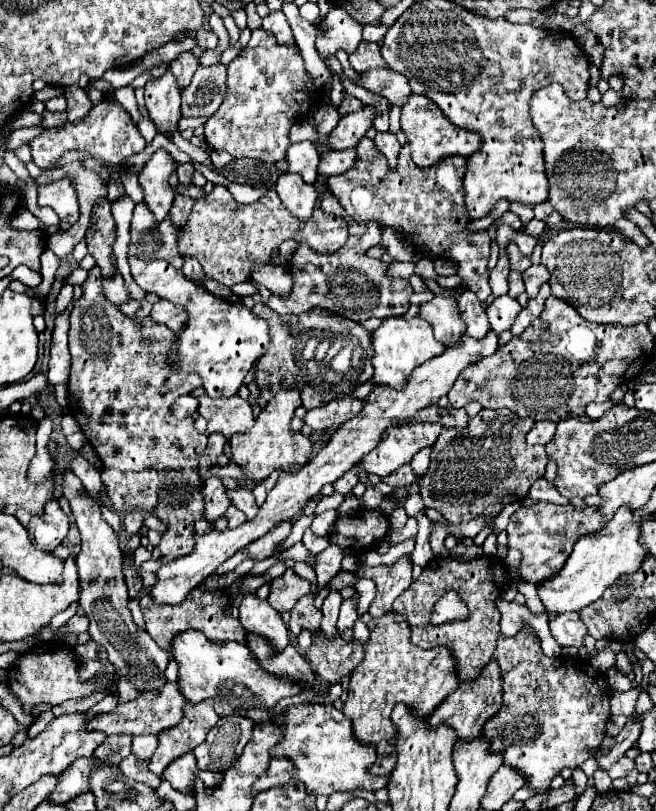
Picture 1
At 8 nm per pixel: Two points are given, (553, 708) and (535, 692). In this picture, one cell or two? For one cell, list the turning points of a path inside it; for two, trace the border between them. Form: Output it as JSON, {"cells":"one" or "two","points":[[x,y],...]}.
{"cells":"one","points":[[545,698]]}

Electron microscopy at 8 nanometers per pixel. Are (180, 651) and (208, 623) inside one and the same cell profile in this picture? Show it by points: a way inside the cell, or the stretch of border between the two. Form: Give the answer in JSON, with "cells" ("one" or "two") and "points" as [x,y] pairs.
{"cells":"two","points":[[169,653],[171,652],[172,638],[175,638],[175,635],[183,631],[191,629],[202,631],[211,641],[217,643],[227,641],[243,643]]}

